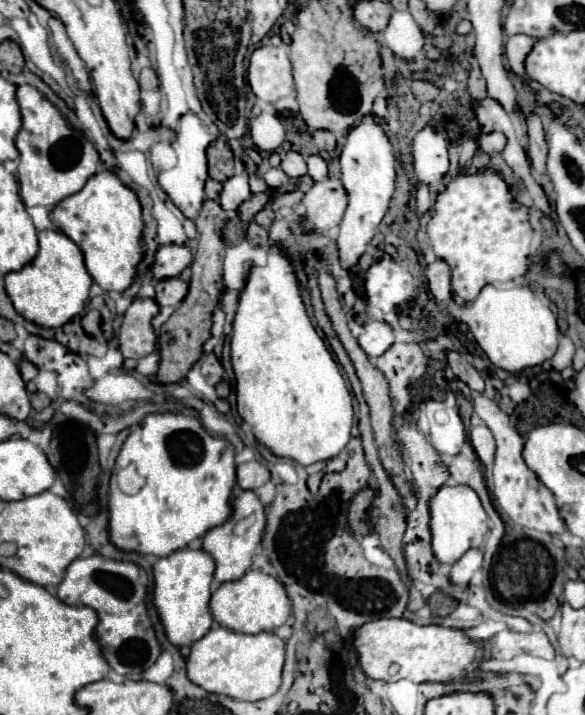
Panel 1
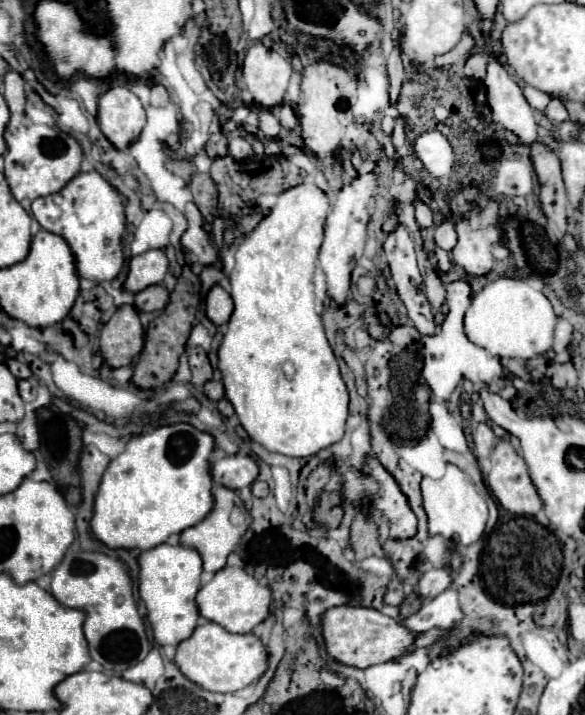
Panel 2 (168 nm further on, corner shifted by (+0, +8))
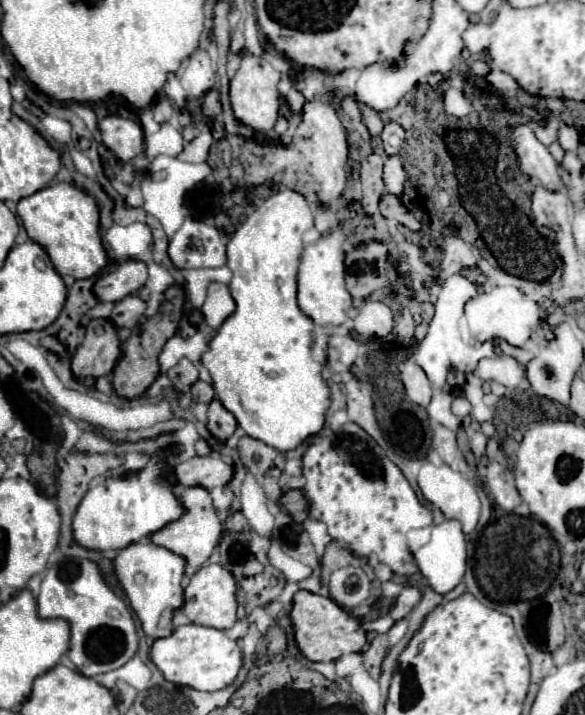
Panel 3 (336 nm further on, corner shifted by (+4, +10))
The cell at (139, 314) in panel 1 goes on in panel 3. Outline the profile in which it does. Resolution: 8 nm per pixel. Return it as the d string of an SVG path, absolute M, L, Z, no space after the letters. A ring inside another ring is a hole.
M93 319L85 327L85 339L71 359L71 371L77 379L109 375L121 357L117 329L107 319Z

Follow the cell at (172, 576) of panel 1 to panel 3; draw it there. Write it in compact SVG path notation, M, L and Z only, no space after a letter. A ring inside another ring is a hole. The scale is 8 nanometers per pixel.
M133 543L117 553L113 559L113 571L129 599L131 609L139 617L145 635L151 639L167 637L173 629L171 617L183 605L185 559L153 543Z

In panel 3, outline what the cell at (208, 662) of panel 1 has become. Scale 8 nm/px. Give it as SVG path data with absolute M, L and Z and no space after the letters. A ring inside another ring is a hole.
M193 623L175 627L169 637L155 639L149 657L167 681L199 691L217 691L231 685L241 669L241 651L235 641L231 641L219 629Z

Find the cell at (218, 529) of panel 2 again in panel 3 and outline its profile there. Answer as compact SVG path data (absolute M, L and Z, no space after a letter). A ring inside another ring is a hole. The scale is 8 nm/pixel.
M189 487L189 489L183 489L179 493L179 497L181 497L181 505L183 505L183 515L177 521L167 523L163 529L151 533L151 543L181 555L187 561L187 565L191 565L191 567L201 567L211 557L213 549L217 547L217 541L221 539L221 521L211 505L211 497L205 489Z

